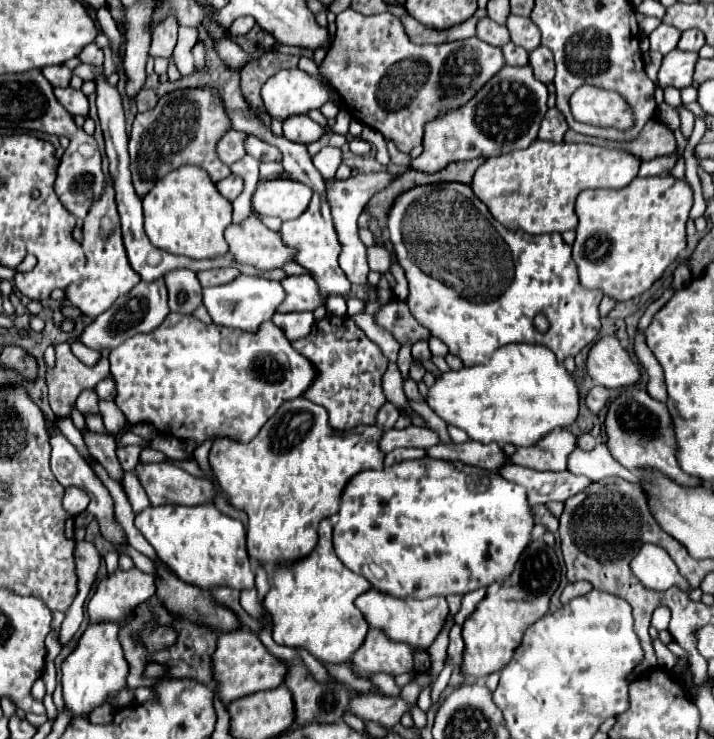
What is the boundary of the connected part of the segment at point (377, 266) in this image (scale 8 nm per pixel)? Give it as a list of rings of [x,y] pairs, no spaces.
[[[370,246],[370,248],[366,248],[366,256],[368,256],[368,266],[370,266],[370,270],[388,272],[388,268],[390,268],[390,258],[388,258],[388,252],[386,252],[384,248]]]

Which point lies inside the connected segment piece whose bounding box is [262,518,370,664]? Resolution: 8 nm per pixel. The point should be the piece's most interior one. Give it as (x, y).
(311, 601)

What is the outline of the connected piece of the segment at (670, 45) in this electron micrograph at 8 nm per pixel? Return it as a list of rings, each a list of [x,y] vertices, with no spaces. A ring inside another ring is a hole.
[[[660,24],[652,34],[650,34],[650,48],[662,54],[668,54],[670,50],[676,48],[678,40],[680,40],[680,30],[668,24]]]

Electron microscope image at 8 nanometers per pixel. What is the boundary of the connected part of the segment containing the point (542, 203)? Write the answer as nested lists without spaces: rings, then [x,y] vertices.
[[[534,140],[526,150],[514,150],[502,156],[486,158],[484,164],[478,166],[472,190],[474,194],[494,212],[494,218],[510,228],[520,228],[528,234],[544,234],[544,232],[566,232],[576,228],[578,216],[574,212],[576,196],[586,188],[622,188],[630,180],[636,178],[640,168],[640,160],[634,154],[622,148],[604,148],[594,144],[568,144],[568,142],[550,142],[550,140]]]

